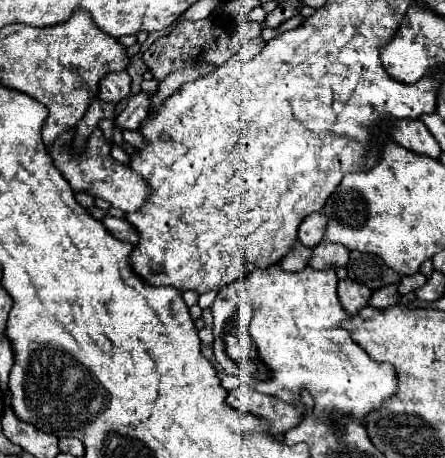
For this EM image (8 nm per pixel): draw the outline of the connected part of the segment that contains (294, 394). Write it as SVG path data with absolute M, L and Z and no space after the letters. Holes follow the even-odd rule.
M278 265L268 269L252 271L244 279L238 279L223 287L212 303L214 315L214 355L226 373L238 377L240 383L248 387L284 399L286 403L300 403L300 393L306 389L316 403L318 417L344 433L344 423L338 417L354 417L366 427L366 415L378 409L386 399L396 395L398 389L398 375L394 365L378 363L366 355L366 351L354 343L350 333L340 325L346 321L346 311L336 295L336 273L332 269L314 271L306 267L298 273L286 273ZM234 323L234 357L226 349L226 329Z

